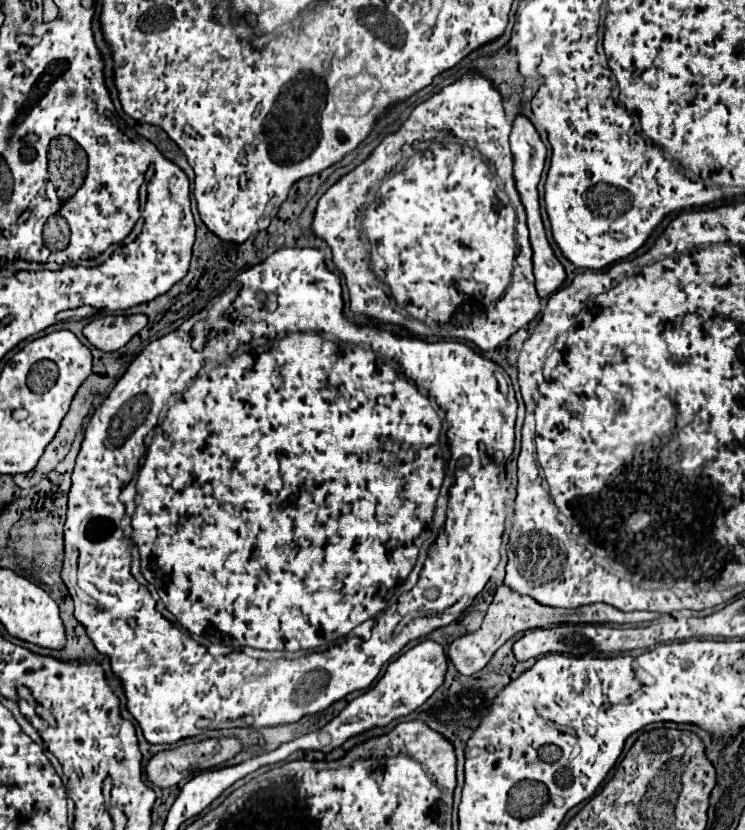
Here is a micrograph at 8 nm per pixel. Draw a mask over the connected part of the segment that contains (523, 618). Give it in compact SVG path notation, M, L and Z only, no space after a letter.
M499 586L495 592L495 598L487 610L487 616L483 620L481 630L461 636L457 640L451 642L447 656L453 662L453 666L459 673L465 676L471 676L475 672L479 672L495 654L497 648L501 648L509 638L525 632L525 630L533 630L533 628L543 628L543 626L553 626L553 624L573 624L573 622L589 622L589 624L641 624L641 622L653 622L657 618L661 618L663 614L659 612L623 612L617 610L613 606L607 604L589 604L589 606L581 606L581 608L573 608L573 610L563 610L563 608L549 608L543 604L537 604L533 598L529 596L521 596L513 590L509 590L507 586Z

